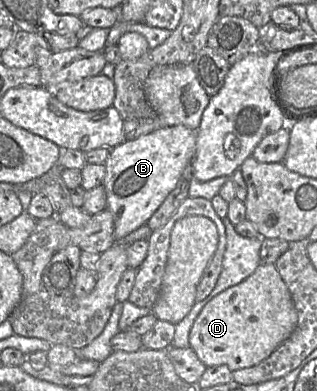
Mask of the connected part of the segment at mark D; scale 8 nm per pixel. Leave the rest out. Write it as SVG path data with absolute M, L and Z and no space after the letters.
M260 264L252 275L210 300L194 321L189 345L206 367L226 365L232 372L268 358L296 329L298 314L275 264Z

